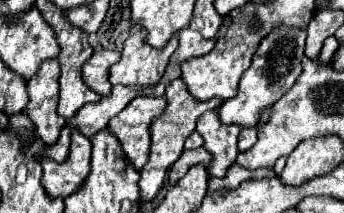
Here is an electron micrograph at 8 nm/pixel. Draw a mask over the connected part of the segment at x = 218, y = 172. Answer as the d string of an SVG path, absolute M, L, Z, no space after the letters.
M219 108L205 112L197 120L197 132L203 136L203 148L213 154L213 164L209 166L209 176L225 176L227 168L235 162L239 148L237 136L243 128L237 124L223 124L219 120Z

